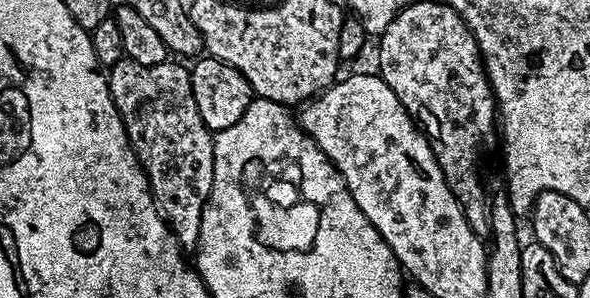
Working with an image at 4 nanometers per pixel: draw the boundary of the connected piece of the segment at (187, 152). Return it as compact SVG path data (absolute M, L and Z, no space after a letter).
M123 57L108 67L107 77L129 143L149 178L157 211L173 231L177 243L182 248L193 248L199 240L203 208L213 183L214 135L203 124L203 116L199 116L190 71L176 61L144 66Z

